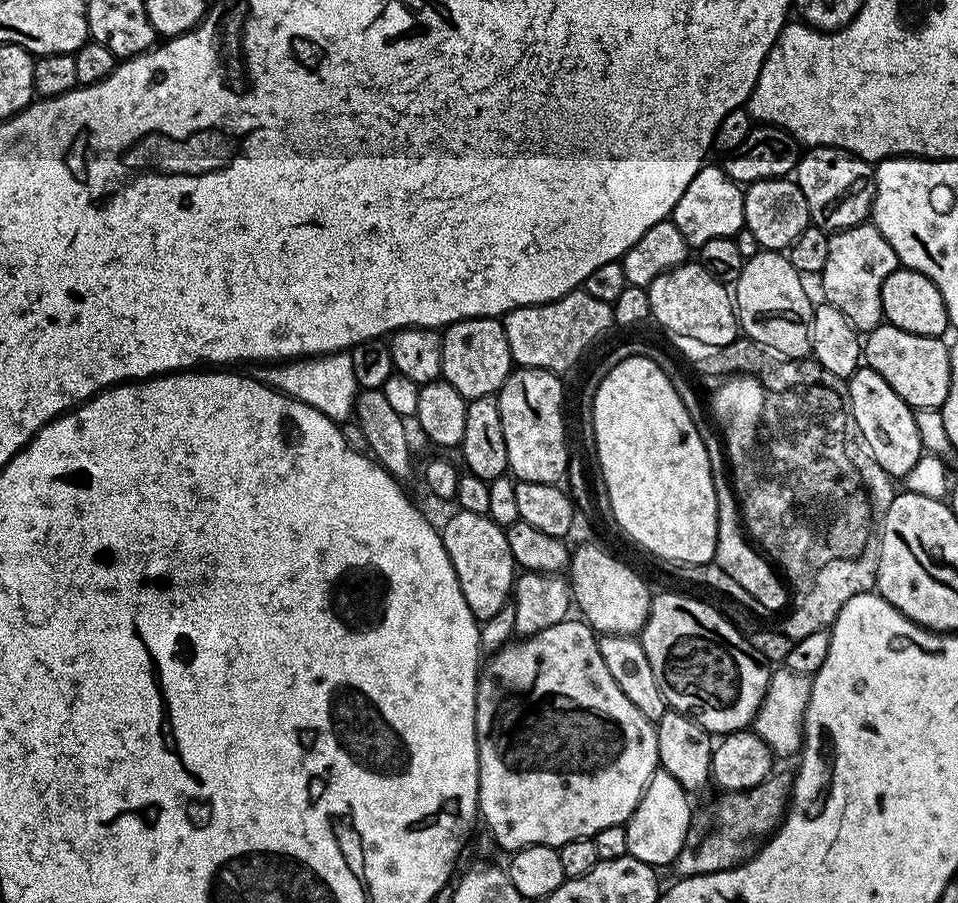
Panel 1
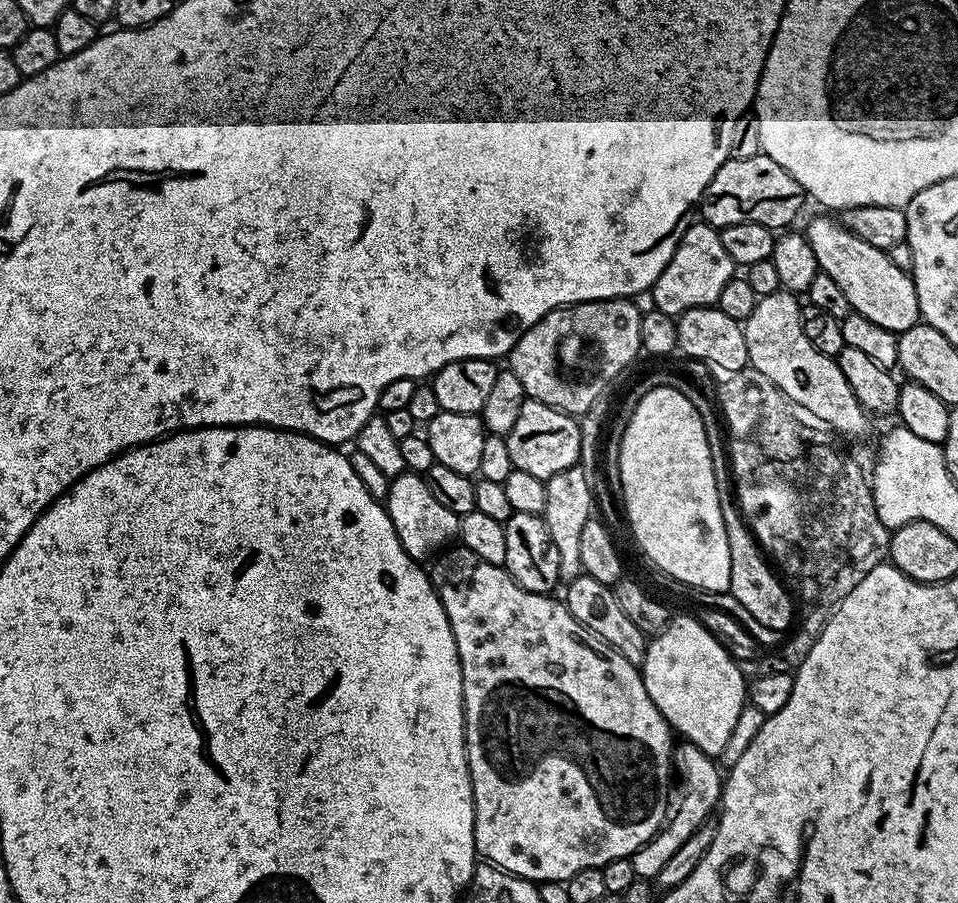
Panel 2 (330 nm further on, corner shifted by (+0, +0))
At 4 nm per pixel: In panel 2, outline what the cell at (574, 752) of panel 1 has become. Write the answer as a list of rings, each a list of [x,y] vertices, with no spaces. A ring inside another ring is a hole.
[[[452,546],[447,550],[441,551],[439,555],[431,561],[431,564],[430,579],[432,582],[432,589],[436,591],[438,598],[442,602],[442,606],[446,610],[446,618],[450,622],[450,630],[454,634],[454,642],[458,646],[458,658],[460,659],[460,669],[462,670],[462,694],[464,695],[464,750],[468,754],[468,773],[472,779],[474,838],[476,839],[477,853],[479,853],[487,863],[496,865],[496,867],[503,870],[503,872],[508,872],[512,876],[521,876],[523,880],[530,880],[533,882],[539,882],[541,880],[558,880],[566,882],[571,876],[578,874],[578,870],[605,868],[607,864],[615,860],[627,860],[631,858],[632,855],[636,853],[647,840],[652,839],[666,823],[666,817],[670,812],[670,804],[668,808],[668,771],[671,773],[674,768],[674,733],[664,721],[664,716],[658,710],[658,706],[654,706],[650,694],[646,694],[646,686],[644,685],[644,677],[641,669],[626,658],[622,658],[622,654],[618,654],[618,650],[614,650],[614,646],[610,646],[606,643],[601,636],[594,634],[589,628],[579,624],[574,618],[574,614],[570,614],[570,610],[559,599],[551,600],[553,598],[551,595],[542,592],[531,592],[522,586],[518,586],[518,582],[509,574],[507,567],[499,564],[486,564],[482,558],[478,558],[478,554],[474,554],[469,548],[463,546]]]

